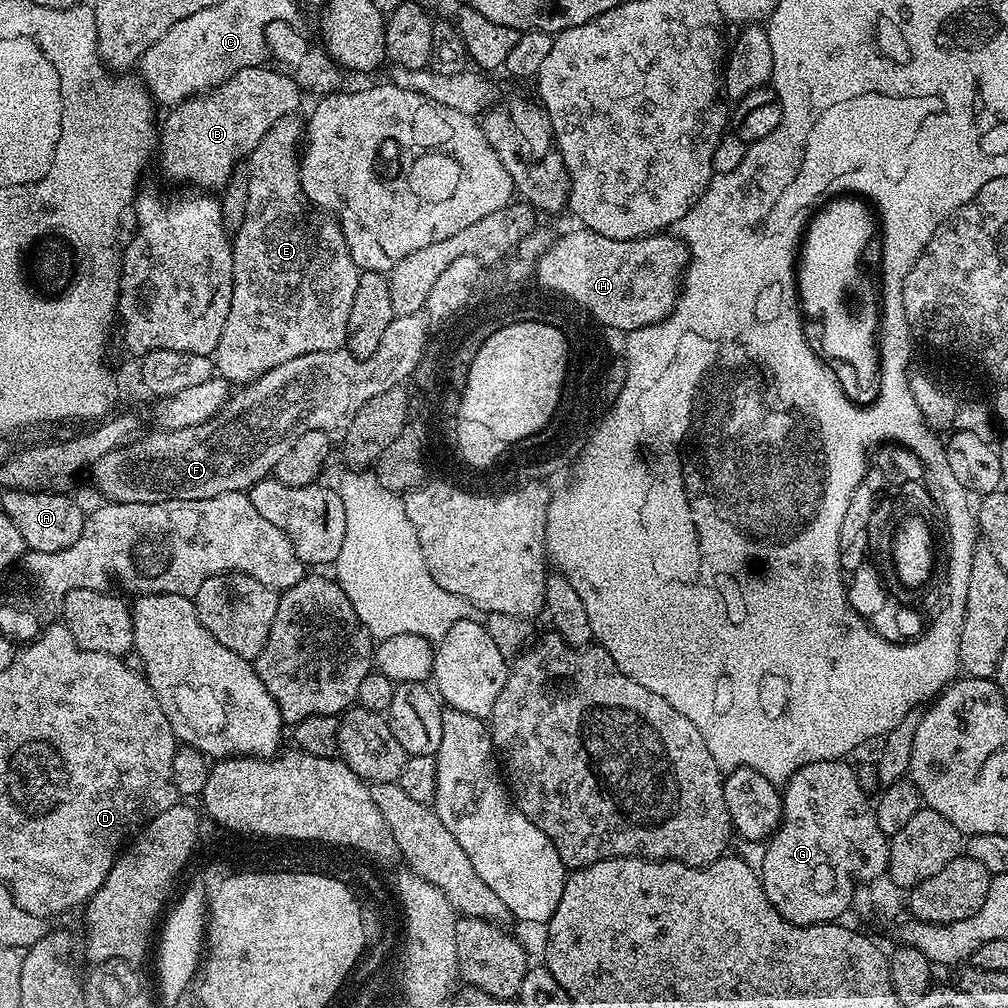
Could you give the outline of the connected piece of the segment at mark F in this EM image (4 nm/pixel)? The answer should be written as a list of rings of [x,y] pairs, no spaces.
[[[393,316],[390,326],[386,326],[386,334],[382,334],[382,342],[378,342],[378,348],[365,359],[359,359],[349,353],[347,350],[338,352],[315,352],[314,354],[302,354],[298,358],[290,358],[290,362],[282,362],[278,366],[274,366],[269,372],[263,372],[257,380],[253,380],[243,390],[231,397],[228,403],[220,409],[217,416],[211,420],[202,422],[198,426],[190,426],[189,428],[179,428],[173,432],[163,430],[152,430],[149,436],[141,435],[139,438],[133,439],[131,442],[124,444],[121,448],[110,450],[108,454],[98,458],[98,462],[92,465],[90,469],[90,477],[96,483],[98,491],[104,495],[103,499],[108,502],[117,504],[153,504],[158,499],[156,492],[156,484],[160,487],[159,495],[169,500],[205,500],[206,498],[214,498],[218,494],[226,494],[227,492],[247,492],[249,488],[253,488],[260,480],[267,480],[273,475],[278,462],[282,462],[282,458],[290,450],[290,446],[294,446],[294,442],[298,438],[302,438],[302,434],[306,434],[306,430],[322,430],[329,434],[335,433],[335,428],[345,430],[351,426],[355,415],[358,414],[357,409],[365,400],[365,397],[372,396],[373,393],[380,392],[380,389],[388,388],[389,385],[400,380],[401,376],[412,369],[413,364],[416,364],[416,359],[420,354],[420,347],[424,344],[424,320],[420,317],[408,317],[402,320],[399,316]]]

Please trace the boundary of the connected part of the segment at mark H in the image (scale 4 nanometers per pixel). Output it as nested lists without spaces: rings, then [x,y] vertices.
[[[576,226],[576,229],[565,231],[564,234],[568,240],[560,240],[556,243],[556,248],[546,250],[540,255],[539,260],[535,265],[539,269],[539,274],[543,279],[544,284],[550,285],[552,288],[562,288],[564,292],[568,292],[568,296],[576,297],[580,300],[580,304],[587,305],[591,312],[597,312],[599,316],[611,316],[613,318],[631,318],[633,316],[643,315],[649,312],[651,315],[657,316],[660,312],[664,312],[668,308],[668,304],[672,304],[672,293],[679,292],[682,287],[682,277],[684,270],[688,266],[688,250],[683,240],[677,238],[672,234],[657,234],[655,236],[643,236],[637,240],[600,240],[602,234],[592,232],[589,228],[583,226]]]

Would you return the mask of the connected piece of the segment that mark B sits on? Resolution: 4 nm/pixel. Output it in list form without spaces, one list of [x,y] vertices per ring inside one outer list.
[[[268,67],[242,70],[226,83],[183,100],[169,111],[172,113],[165,120],[163,117],[162,127],[158,132],[158,157],[160,156],[161,170],[170,179],[184,184],[180,186],[191,186],[196,190],[223,189],[233,170],[241,167],[242,162],[247,161],[254,150],[254,146],[262,142],[266,130],[270,130],[270,126],[274,126],[274,122],[278,122],[283,116],[293,115],[297,111],[295,108],[300,104],[302,89],[292,81],[287,71]]]

